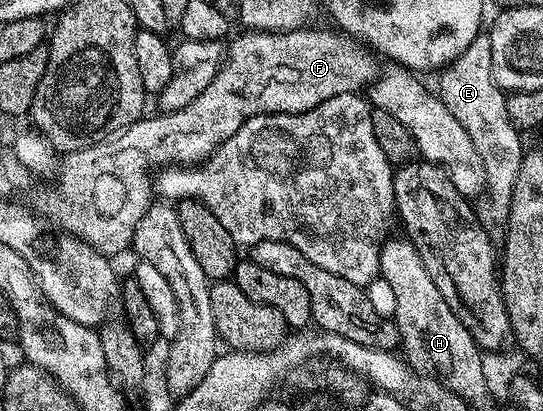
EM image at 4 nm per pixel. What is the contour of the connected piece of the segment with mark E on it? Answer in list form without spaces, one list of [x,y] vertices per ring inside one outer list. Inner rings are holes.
[[[490,35],[476,36],[457,57],[439,69],[438,76],[440,101],[446,110],[450,110],[450,114],[454,114],[454,118],[458,118],[458,122],[462,122],[466,134],[470,134],[470,142],[474,142],[474,150],[478,150],[478,158],[482,158],[482,166],[486,170],[484,187],[488,204],[494,215],[507,217],[514,178],[518,176],[518,166],[526,148],[520,145],[521,133],[510,122],[510,114],[506,110],[506,93],[494,82]]]

